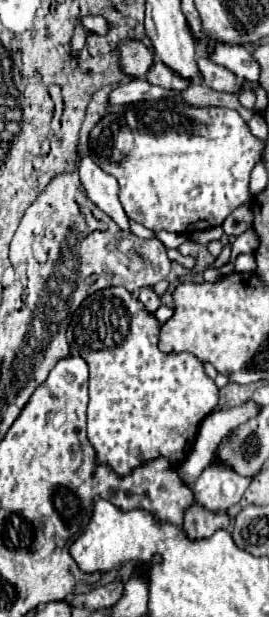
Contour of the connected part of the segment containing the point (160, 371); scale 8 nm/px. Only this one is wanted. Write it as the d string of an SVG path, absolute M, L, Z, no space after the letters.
M123 286L103 288L75 310L67 328L67 340L81 358L89 364L89 410L87 410L87 436L97 452L99 464L109 464L119 476L127 476L135 466L157 456L167 456L175 466L183 464L201 420L217 408L219 388L205 374L203 364L191 356L169 356L157 348L161 322L135 300Z

